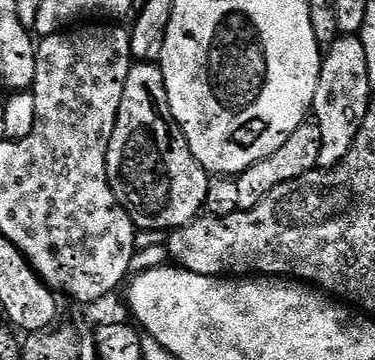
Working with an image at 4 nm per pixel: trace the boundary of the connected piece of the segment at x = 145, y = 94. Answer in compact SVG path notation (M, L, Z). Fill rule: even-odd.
M135 62L129 70L125 90L121 94L121 106L117 110L117 122L113 126L113 138L109 142L107 155L107 181L115 195L115 203L143 232L170 234L176 228L184 228L200 219L211 184L209 174L193 158L189 142L181 126L173 118L169 106L169 94L165 90L162 67L155 62Z

